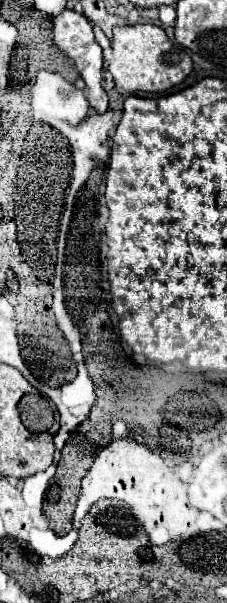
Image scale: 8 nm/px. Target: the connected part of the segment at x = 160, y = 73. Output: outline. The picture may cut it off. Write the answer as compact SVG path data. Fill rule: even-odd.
M155 24L115 26L111 46L113 46L113 60L109 64L109 72L113 76L113 82L119 94L165 92L181 84L193 68L189 54L181 46L171 44L165 30Z

